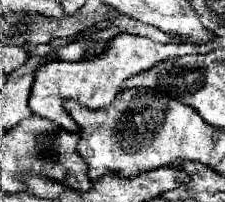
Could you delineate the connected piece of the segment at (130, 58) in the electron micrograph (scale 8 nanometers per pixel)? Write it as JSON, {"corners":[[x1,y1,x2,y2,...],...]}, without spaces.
{"corners":[[117,34,111,40,107,52,103,52,101,56,95,56,89,60,79,60,79,62,63,62,61,60,61,62,49,62,49,64,39,66,35,72,35,86,31,90,29,106,35,116,47,118,47,120,55,122,57,126,65,128,67,132,77,132,79,128,77,128,75,120,63,108,65,98,75,98,79,104,83,104,87,108,105,108,117,96,121,82,127,80,129,76,149,70,151,66,159,64,165,58,193,54,193,52,197,52,197,44,191,44,191,42,161,44,161,42,153,42,153,40,149,40,145,36,137,36,137,34]]}

